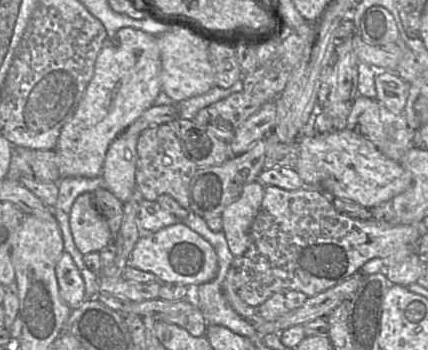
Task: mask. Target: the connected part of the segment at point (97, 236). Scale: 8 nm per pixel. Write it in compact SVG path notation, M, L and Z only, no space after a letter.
M92 193L77 197L71 208L69 225L74 243L83 255L100 252L114 240L106 219L95 207Z

